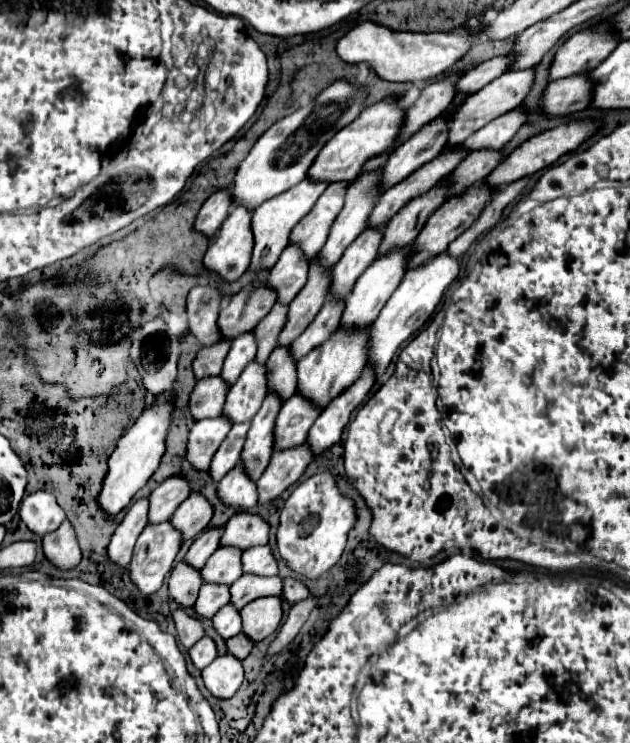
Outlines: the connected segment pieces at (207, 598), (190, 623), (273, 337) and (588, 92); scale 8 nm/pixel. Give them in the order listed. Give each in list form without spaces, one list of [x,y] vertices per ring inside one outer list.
[[[205,583],[195,601],[195,611],[201,619],[211,619],[221,605],[229,603],[229,585],[209,585]]]
[[[177,607],[177,609],[173,611],[173,619],[175,619],[175,627],[177,627],[179,641],[181,641],[187,649],[205,635],[205,629],[203,629],[201,619],[189,617],[181,607]]]
[[[275,303],[271,313],[255,327],[257,343],[259,343],[259,351],[257,351],[259,361],[267,361],[269,353],[277,347],[281,325],[287,321],[287,309],[289,307],[283,303]]]
[[[579,73],[573,77],[551,81],[541,105],[549,117],[571,115],[575,111],[587,109],[593,99],[593,81],[589,73]]]

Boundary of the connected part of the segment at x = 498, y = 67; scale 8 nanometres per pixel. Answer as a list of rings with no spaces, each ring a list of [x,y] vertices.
[[[507,53],[507,55],[497,55],[489,61],[479,63],[477,67],[469,69],[457,83],[457,91],[467,91],[467,93],[477,93],[477,89],[483,89],[489,85],[493,79],[501,77],[503,73],[509,71],[509,67],[515,63],[517,55]]]

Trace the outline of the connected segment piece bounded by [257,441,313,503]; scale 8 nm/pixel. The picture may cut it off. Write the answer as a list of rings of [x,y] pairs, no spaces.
[[[309,441],[289,447],[289,449],[277,449],[257,481],[259,487],[259,503],[273,501],[279,497],[287,487],[291,487],[305,471],[305,467],[313,461],[313,451],[309,447]]]

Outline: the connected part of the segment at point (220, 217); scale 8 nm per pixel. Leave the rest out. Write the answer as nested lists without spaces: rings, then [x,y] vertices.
[[[219,189],[215,191],[201,207],[195,227],[205,233],[207,237],[213,237],[215,231],[221,227],[221,223],[227,219],[229,209],[233,207],[233,195],[229,189]]]

